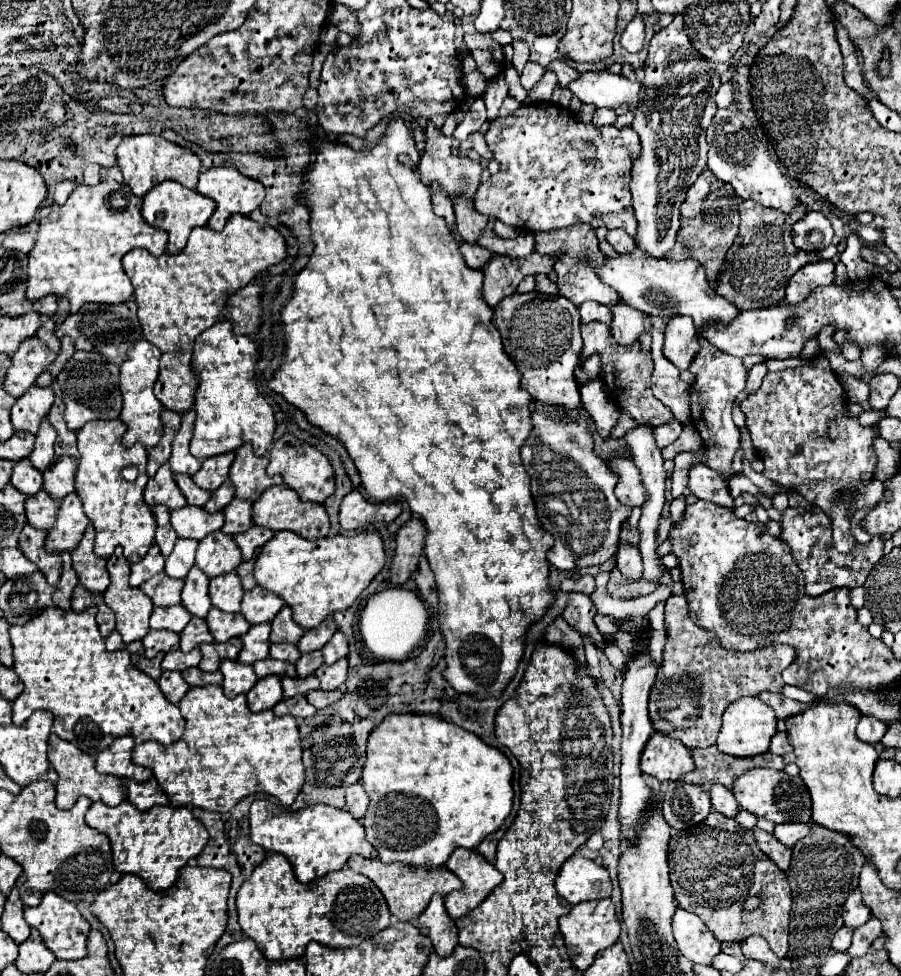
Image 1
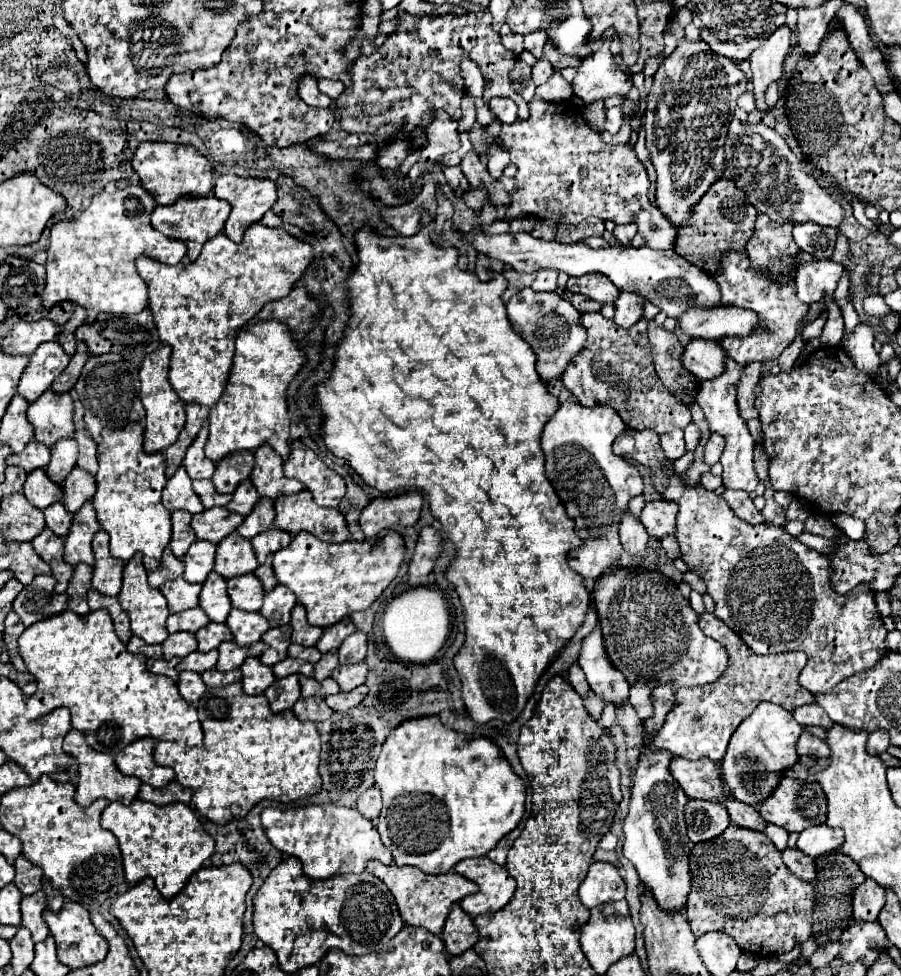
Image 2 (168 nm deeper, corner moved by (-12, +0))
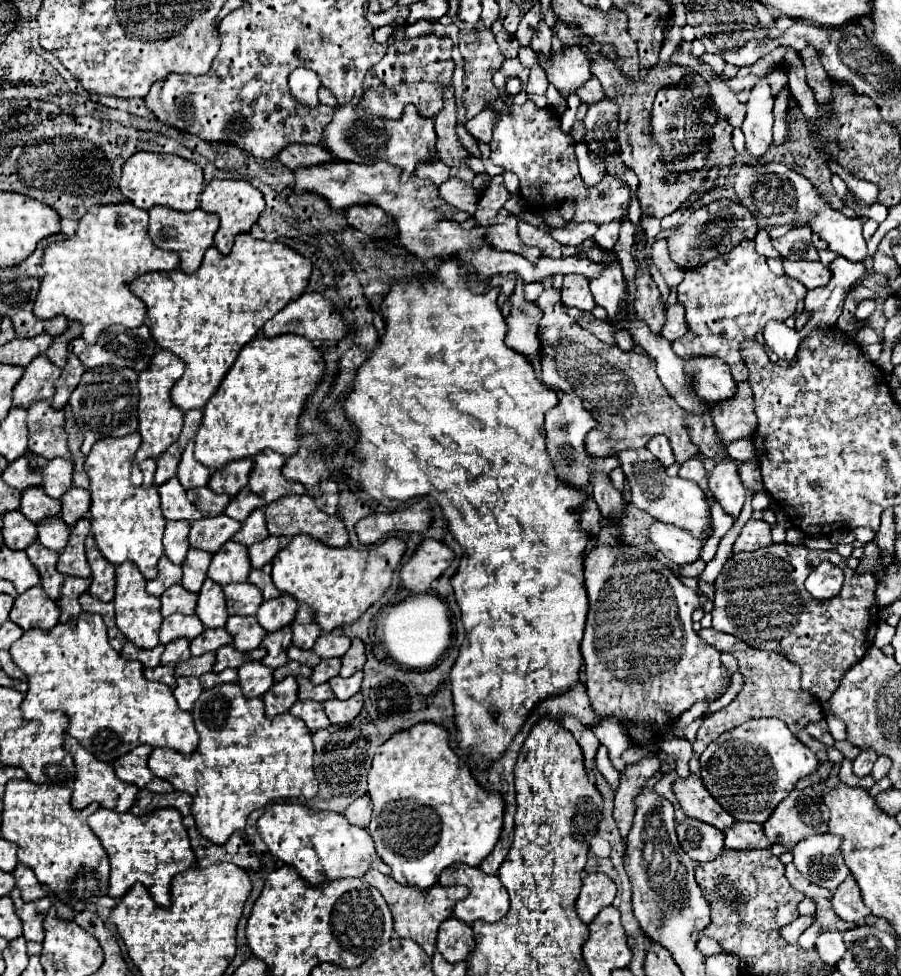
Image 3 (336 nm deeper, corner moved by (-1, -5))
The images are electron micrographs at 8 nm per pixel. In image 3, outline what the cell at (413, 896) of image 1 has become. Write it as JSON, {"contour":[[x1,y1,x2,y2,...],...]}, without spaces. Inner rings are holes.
{"contour":[[368,871,364,875,366,883,370,883,372,887,376,887,382,897,386,899,392,917,394,917,394,931,398,933,398,937,408,937,414,939,430,957,436,951,436,933,438,933,438,925,452,915,452,909,456,905,456,901,464,899,468,895,468,887,442,887,442,885,434,885,430,889,416,889,416,887,408,887,408,885,400,885,396,883,390,875,382,875,378,871]]}

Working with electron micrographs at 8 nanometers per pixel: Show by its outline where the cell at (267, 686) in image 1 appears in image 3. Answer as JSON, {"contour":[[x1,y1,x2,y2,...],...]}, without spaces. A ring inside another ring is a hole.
{"contour":[[286,677,280,683,274,683,262,697,266,705,266,717,276,717,280,713,288,713,288,709,298,699,298,685,294,677]]}

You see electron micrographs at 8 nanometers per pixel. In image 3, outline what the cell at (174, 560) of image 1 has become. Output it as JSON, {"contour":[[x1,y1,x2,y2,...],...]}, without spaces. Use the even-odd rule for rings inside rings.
{"contour":[[190,549,184,563,182,563,182,587,188,591,198,593,200,585,206,579,206,571,210,565,210,553,202,553,200,549]]}

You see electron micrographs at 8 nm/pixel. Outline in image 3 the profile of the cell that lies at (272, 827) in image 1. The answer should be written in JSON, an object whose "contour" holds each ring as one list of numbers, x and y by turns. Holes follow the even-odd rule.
{"contour":[[278,803,260,815,258,833,268,845,272,857,292,865,310,885,342,877,364,877,368,869,378,869,384,875,390,873,388,865,378,859,370,833,348,823,342,813,308,809,294,803]]}

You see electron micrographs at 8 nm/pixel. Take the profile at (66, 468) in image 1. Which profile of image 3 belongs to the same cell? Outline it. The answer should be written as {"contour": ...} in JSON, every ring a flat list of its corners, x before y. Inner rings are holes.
{"contour":[[70,487,64,493,64,497,60,497,60,501,62,501,62,513,60,513,60,517,64,519,64,523,74,525,74,521,78,521,80,517,84,517,88,513,90,493,86,489]]}

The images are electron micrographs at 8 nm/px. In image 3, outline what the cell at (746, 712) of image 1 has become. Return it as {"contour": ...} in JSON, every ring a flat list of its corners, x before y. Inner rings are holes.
{"contour":[[762,717,722,733,722,737,700,755,700,765,706,789,736,821,764,823,772,809,794,789,794,783,818,769,818,759,796,739,784,721]]}

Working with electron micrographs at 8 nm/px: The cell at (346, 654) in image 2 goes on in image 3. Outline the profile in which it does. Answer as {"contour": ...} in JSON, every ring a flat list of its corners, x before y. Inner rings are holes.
{"contour":[[352,639,350,649,342,655,342,667,340,667,340,677,350,677,352,673,360,671,364,667,364,643,360,639]]}

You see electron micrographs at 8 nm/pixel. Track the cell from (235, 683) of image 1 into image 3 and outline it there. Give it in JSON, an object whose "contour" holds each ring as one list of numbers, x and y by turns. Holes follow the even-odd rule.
{"contour":[[260,661,244,663,238,669,238,685,244,693,244,697,262,697,272,685,272,669,262,665]]}

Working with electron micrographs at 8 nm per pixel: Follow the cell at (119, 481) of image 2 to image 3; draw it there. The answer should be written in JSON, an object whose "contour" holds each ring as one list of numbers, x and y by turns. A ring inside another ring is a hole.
{"contour":[[130,433,120,439,98,441,92,447,90,455,86,457,84,471,90,477,90,495,92,495,90,523,98,549,112,565,134,561,140,573,146,579,152,579,156,577,158,559,164,555,162,535,166,519,160,513,160,499,156,497,158,489,154,483,156,461,146,459,142,463,136,463,135,455,138,447,140,447,138,433]]}

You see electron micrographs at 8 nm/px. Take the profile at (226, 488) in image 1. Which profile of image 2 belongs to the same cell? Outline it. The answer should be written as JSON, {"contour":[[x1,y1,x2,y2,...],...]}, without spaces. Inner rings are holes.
{"contour":[[243,480,239,484,239,488,233,492,231,502,227,504,227,508,231,508,231,512,237,512,241,516,247,516,247,512,251,512,251,508,255,508,255,504,259,502,259,494,255,492,255,486,251,484,251,480]]}

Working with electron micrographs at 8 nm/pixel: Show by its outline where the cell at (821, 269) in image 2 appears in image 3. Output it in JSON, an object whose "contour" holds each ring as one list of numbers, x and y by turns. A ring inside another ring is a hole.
{"contour":[[786,261,784,271,788,277,798,279,806,289,824,287,830,281,830,269,826,269,820,261]]}

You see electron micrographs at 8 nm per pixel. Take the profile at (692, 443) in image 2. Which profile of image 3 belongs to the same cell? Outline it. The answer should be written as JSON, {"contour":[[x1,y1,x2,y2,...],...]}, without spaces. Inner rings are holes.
{"contour":[[692,459,692,461,684,461,684,463,680,463,680,477,686,477,686,479,692,479,692,481,696,481,704,491,706,491,706,495,708,495,708,501,712,503,712,495,708,493,708,481,706,481,706,477,704,477,704,465,702,465,702,461,698,461,698,459]]}

